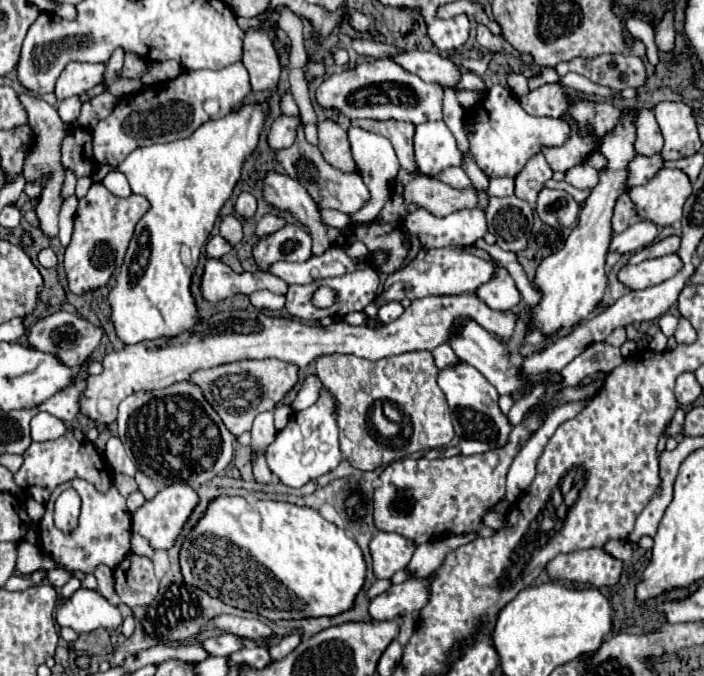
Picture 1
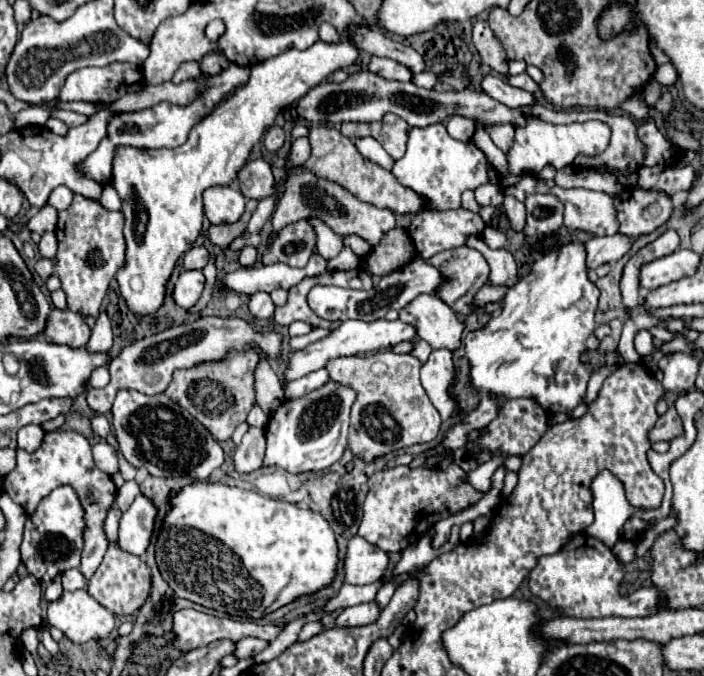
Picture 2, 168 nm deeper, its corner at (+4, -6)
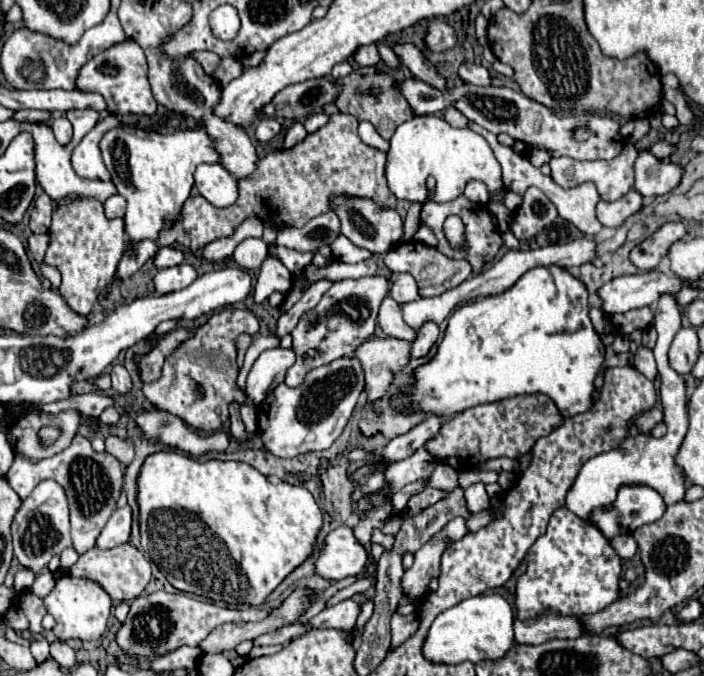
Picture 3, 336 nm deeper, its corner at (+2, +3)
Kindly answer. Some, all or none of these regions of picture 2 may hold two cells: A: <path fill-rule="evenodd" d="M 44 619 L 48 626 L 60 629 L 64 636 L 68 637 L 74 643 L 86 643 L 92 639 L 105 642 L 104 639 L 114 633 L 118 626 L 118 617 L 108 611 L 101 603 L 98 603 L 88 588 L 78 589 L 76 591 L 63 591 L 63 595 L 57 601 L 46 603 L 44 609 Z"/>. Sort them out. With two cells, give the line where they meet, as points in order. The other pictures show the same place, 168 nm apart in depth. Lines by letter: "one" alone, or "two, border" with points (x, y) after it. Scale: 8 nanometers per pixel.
A: one

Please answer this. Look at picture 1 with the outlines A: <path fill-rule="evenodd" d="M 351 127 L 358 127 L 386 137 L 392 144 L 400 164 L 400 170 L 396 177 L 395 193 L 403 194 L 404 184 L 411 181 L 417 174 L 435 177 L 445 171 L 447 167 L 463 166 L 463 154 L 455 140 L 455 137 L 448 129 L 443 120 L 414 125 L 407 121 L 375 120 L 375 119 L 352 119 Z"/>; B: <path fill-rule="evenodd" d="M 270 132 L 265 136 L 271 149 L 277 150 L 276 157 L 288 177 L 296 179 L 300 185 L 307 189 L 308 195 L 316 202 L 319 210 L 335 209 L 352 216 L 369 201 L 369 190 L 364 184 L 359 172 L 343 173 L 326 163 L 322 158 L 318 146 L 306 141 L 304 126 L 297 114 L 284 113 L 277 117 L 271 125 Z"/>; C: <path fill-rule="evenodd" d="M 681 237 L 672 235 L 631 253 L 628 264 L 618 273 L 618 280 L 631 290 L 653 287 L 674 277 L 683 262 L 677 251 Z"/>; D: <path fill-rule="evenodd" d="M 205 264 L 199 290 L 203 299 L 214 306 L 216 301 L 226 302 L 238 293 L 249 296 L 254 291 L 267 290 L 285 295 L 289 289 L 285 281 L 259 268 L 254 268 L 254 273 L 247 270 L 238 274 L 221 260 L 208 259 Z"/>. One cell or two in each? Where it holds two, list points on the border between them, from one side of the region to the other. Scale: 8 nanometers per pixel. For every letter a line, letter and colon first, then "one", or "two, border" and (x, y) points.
A: two, border (415, 126), (412, 146), (414, 170), (417, 173)
B: two, border (300, 124), (296, 128), (291, 145), (277, 150)
C: two, border (676, 253), (672, 252), (662, 256), (645, 258), (638, 263), (628, 264)
D: one

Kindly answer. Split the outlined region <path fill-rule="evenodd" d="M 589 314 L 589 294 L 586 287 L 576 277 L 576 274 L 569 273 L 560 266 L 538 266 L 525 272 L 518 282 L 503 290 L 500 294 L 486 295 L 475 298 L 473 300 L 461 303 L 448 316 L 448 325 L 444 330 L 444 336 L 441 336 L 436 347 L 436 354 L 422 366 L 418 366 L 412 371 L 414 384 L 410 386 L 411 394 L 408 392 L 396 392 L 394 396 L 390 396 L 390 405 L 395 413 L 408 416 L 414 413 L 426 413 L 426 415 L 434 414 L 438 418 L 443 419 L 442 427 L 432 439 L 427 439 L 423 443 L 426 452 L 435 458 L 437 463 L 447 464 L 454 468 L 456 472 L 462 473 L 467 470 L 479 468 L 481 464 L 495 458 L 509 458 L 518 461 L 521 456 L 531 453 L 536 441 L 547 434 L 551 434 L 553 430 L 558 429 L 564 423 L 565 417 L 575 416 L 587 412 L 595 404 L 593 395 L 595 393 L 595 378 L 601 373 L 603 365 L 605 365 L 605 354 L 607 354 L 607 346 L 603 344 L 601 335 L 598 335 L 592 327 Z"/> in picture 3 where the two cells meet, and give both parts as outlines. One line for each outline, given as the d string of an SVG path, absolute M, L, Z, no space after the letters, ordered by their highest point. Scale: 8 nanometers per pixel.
M538 266L525 272L518 282L503 290L500 294L486 295L475 298L473 300L461 303L455 310L453 310L448 316L448 325L444 330L444 336L441 336L436 347L436 354L422 366L418 366L412 371L412 378L414 378L414 384L410 386L411 394L408 392L396 392L394 396L390 396L390 405L394 409L395 413L408 416L414 413L426 413L426 415L434 414L440 419L449 419L456 414L461 414L463 410L468 410L479 404L490 404L491 402L498 402L500 400L506 400L513 396L520 395L533 395L544 394L549 398L552 398L554 404L560 410L562 417L571 417L575 414L582 414L587 412L595 404L593 395L595 393L595 378L598 373L601 373L603 365L605 365L605 354L607 354L607 346L603 344L601 335L598 335L592 327L592 322L588 316L589 314L589 294L586 287L576 277L576 274L569 273L560 266Z
M544 394L513 396L490 404L479 404L445 419L438 434L427 439L423 448L437 463L447 464L458 473L467 472L495 458L518 461L524 454L531 453L539 438L562 426L564 419L552 398Z

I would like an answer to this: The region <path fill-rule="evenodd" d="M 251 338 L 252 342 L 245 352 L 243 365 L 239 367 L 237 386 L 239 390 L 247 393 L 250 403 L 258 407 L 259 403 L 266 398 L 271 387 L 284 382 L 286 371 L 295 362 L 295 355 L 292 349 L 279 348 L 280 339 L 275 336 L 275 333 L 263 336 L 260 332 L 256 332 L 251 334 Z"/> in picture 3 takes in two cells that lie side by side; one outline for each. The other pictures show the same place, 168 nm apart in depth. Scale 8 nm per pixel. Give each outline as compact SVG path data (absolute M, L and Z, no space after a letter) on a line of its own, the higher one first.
M260 332L251 334L252 342L244 355L243 365L239 367L239 374L237 376L238 389L245 392L245 380L247 380L247 374L250 371L252 365L259 354L262 354L264 350L279 347L280 339L275 336L275 333L271 333L269 336L263 336Z
M276 347L259 354L245 380L245 390L250 403L258 407L271 387L284 382L286 371L294 362L295 355L292 349Z

